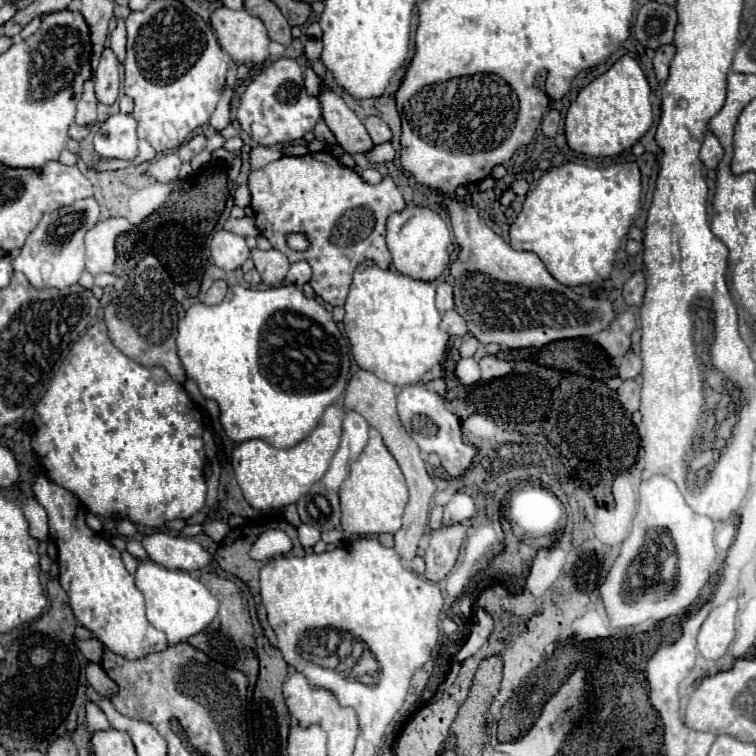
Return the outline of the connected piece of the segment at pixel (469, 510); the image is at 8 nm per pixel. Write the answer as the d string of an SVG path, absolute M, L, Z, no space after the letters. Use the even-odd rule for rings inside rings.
M454 494L444 506L444 526L466 522L474 516L474 500L468 494Z

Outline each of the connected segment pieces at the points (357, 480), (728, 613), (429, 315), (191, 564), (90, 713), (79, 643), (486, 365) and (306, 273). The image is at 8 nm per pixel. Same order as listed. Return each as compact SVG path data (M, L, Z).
M370 428L368 444L352 462L350 476L340 486L340 506L342 506L342 530L350 534L384 534L384 532L398 532L402 526L402 512L408 500L406 482L398 462L386 450L380 432Z
M728 600L718 608L710 608L698 634L698 650L704 658L718 660L728 652L728 646L736 636L736 612L736 600Z
M372 262L356 268L346 298L344 330L362 370L402 388L418 384L426 372L442 364L450 334L440 330L442 314L434 306L434 290L436 286L430 282L412 280L396 270L380 270Z
M166 532L144 536L142 546L156 564L166 568L200 570L210 562L210 554L198 542L190 538L176 538Z
M86 702L86 718L88 718L88 728L90 728L90 736L92 732L96 730L104 730L104 728L110 728L110 722L108 718L104 716L104 712L94 704L94 702Z
M74 636L74 644L76 648L86 656L86 660L90 662L98 662L100 664L100 656L102 656L102 644L98 640L80 640Z
M486 356L480 362L480 372L482 372L482 380L494 380L494 378L502 378L512 370L512 362L500 360L496 356Z
M294 262L288 270L288 276L286 276L286 282L290 284L296 284L296 286L304 286L312 276L312 268L308 262Z

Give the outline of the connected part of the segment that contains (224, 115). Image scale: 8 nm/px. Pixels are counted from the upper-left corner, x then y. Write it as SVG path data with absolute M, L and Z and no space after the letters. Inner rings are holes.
M224 88L222 90L222 96L220 96L220 102L210 118L210 124L216 128L216 130L222 130L230 120L228 120L228 112L230 112L230 100L232 100L232 90L230 88Z

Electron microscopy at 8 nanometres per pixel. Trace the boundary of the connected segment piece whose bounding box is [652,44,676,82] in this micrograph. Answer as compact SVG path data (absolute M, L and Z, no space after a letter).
M668 44L668 46L660 46L660 48L656 50L656 56L654 56L652 64L654 64L656 78L662 80L662 82L668 78L668 68L670 68L670 60L672 60L674 52L676 52L676 50L674 50L672 44Z

